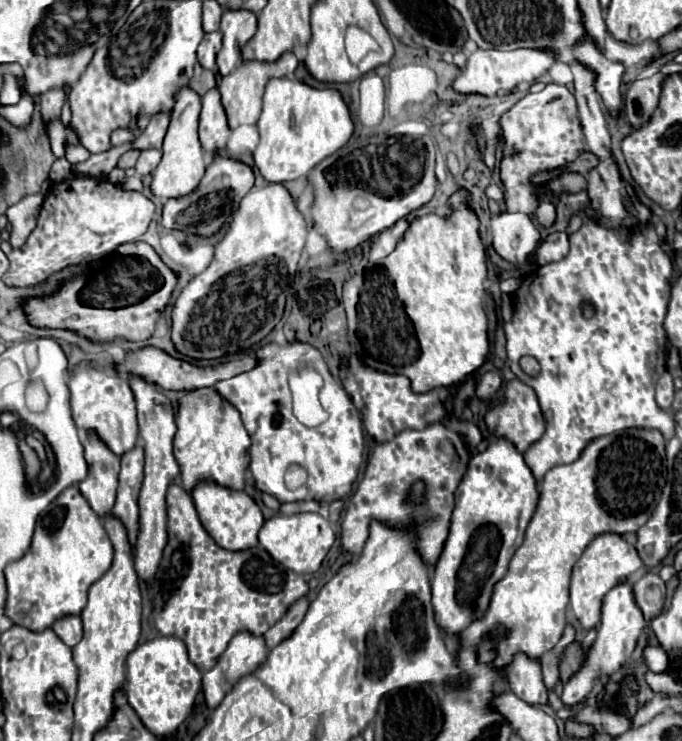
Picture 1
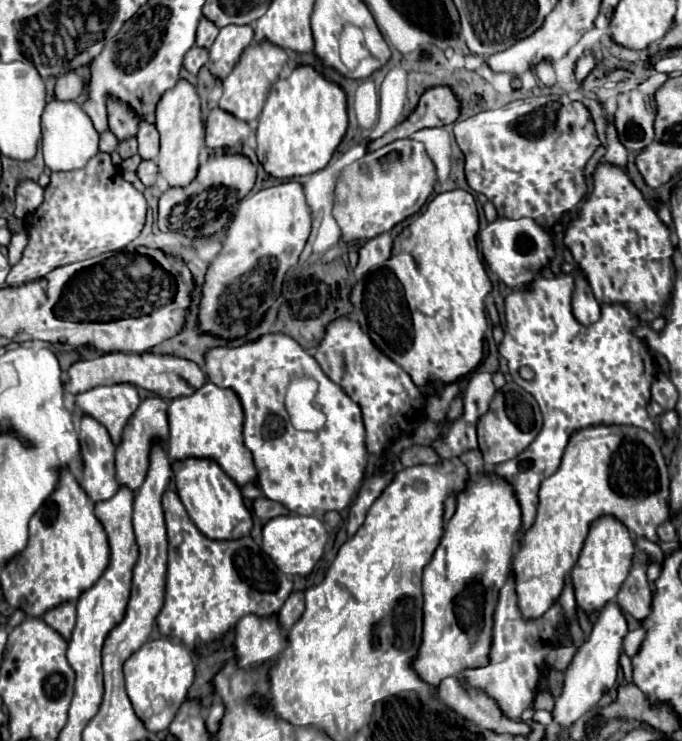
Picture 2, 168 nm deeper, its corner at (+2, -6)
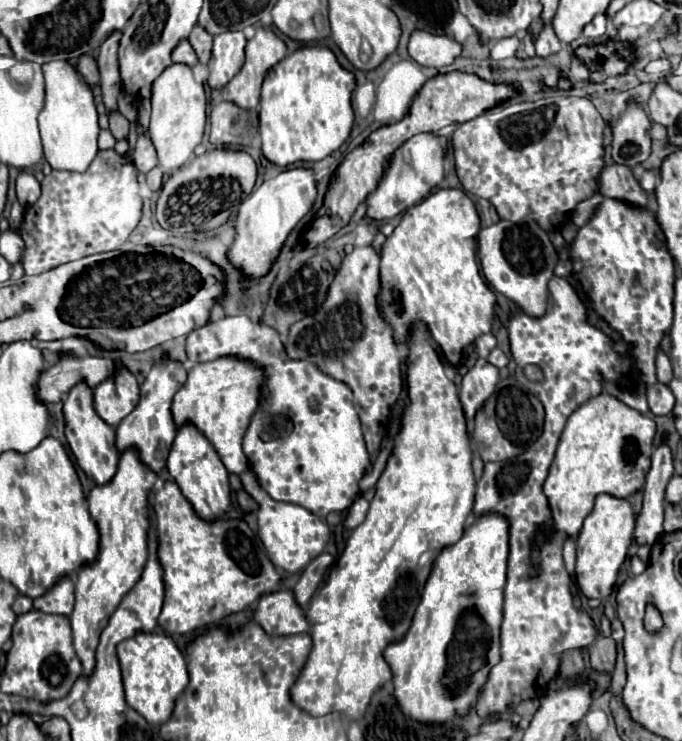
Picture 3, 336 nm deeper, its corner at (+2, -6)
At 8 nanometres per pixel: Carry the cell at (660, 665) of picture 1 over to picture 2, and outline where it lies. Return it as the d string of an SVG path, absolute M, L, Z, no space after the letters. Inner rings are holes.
M642 628L628 632L626 638L624 638L624 652L626 652L630 658L636 656L636 652L640 652L642 640L644 640L644 630L642 630Z

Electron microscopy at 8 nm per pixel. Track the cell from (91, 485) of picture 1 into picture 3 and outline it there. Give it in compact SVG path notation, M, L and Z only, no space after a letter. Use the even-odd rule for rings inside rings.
M84 382L76 384L76 388L72 388L72 392L68 392L66 400L64 400L64 432L66 432L66 440L80 464L80 468L92 478L92 482L96 484L106 484L112 480L112 476L116 474L118 468L118 460L120 454L116 450L116 432L112 426L108 426L94 410L94 398L92 398L92 388Z

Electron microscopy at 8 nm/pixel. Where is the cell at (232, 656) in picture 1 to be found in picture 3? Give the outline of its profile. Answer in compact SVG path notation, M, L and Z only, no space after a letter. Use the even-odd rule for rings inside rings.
M292 590L262 596L254 612L254 622L258 622L268 634L276 636L308 632L308 618L300 604L296 604Z

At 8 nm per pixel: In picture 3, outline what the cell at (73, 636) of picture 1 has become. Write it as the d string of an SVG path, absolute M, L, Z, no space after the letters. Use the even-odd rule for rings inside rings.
M62 576L44 596L34 598L34 608L46 614L70 616L74 608L74 580L70 576Z

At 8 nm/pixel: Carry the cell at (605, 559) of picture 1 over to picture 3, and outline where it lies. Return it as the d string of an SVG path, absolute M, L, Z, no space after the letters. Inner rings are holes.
M600 494L594 502L592 512L586 516L584 526L576 538L576 580L586 594L586 598L606 598L610 596L614 582L618 578L618 568L626 558L628 546L634 532L634 510L624 498L614 498Z

